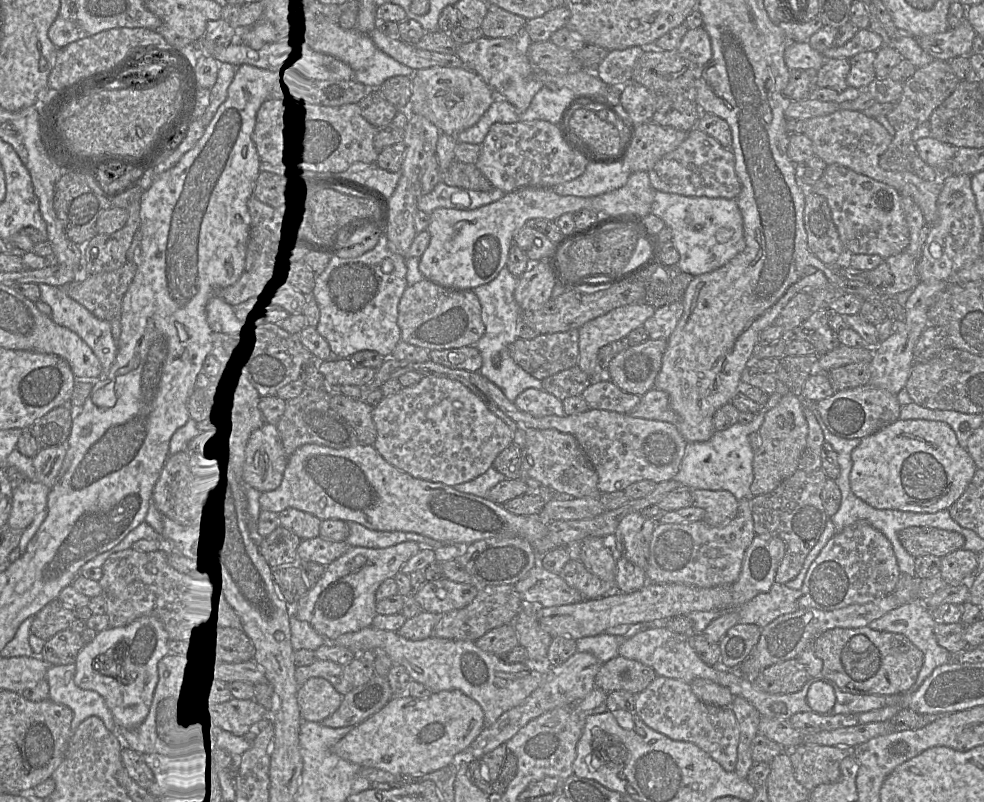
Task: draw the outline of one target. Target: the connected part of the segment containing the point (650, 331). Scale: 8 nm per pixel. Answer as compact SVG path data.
M677 301L657 308L643 324L649 339L667 340L683 315L683 307L683 302Z

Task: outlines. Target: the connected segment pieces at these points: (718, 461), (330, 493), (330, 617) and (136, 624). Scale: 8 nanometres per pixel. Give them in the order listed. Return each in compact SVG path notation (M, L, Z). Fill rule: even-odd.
M777 392L770 395L767 403L747 424L737 422L726 430L716 431L705 442L688 442L679 471L673 479L691 490L728 491L739 502L753 497L750 493L750 486L754 478L753 458L755 452L750 446L749 435L759 431L766 413L779 403L781 397Z
M305 444L295 450L293 454L288 456L287 467L284 471L283 479L280 486L269 492L261 493L259 497L259 503L261 505L261 510L267 510L275 513L280 513L287 508L295 508L304 512L308 512L321 521L328 519L338 519L343 521L353 521L357 522L369 529L378 531L405 531L405 532L415 532L437 541L444 543L445 545L456 545L456 546L467 546L476 541L487 539L487 538L522 538L531 545L538 555L543 555L548 551L556 548L553 543L547 537L547 524L552 521L547 521L544 517L539 515L514 515L506 511L503 506L495 504L485 498L475 496L473 494L461 493L455 490L452 486L448 486L441 482L431 482L423 479L415 478L410 474L394 467L388 463L375 449L373 445L362 445L358 444L353 447L347 447L342 449L334 449L326 446L321 446L317 444Z
M412 541L388 548L351 547L326 566L322 578L300 600L290 604L290 617L294 615L297 619L308 622L326 641L371 626L378 614L377 589L386 579L395 577L421 548L419 543Z
M142 616L127 626L109 627L97 633L95 639L85 644L75 665L75 684L84 690L100 694L109 708L118 729L137 728L147 717L158 681L158 662L167 654L167 632L155 617Z

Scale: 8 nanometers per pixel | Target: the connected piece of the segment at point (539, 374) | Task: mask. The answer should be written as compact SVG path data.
M578 329L552 334L540 334L533 339L517 339L508 347L514 362L538 380L552 376L560 371L578 365L579 333Z

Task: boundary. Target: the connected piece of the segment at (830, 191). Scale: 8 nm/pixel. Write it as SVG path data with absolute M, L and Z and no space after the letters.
M839 164L827 165L823 175L811 188L805 188L823 196L830 207L832 220L847 254L879 255L883 259L906 251L909 245L909 229L898 191L872 178L858 174Z

